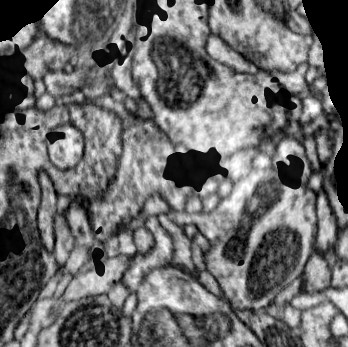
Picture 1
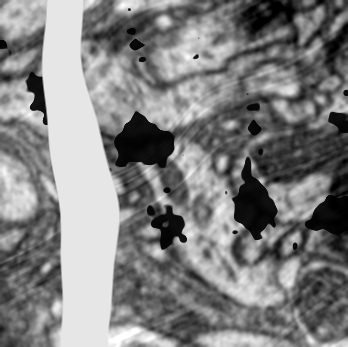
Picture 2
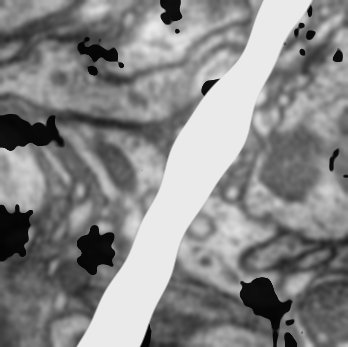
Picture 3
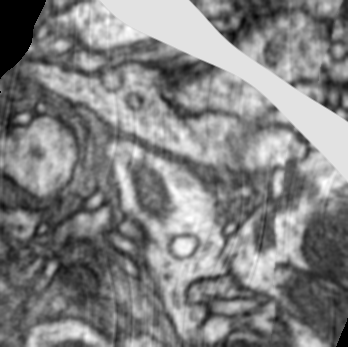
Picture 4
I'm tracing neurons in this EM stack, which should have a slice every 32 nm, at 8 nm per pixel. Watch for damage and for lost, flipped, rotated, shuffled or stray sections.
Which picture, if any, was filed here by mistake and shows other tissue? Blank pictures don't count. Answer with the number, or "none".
1

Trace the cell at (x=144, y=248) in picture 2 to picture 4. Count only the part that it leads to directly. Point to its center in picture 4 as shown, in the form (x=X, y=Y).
(x=126, y=262)

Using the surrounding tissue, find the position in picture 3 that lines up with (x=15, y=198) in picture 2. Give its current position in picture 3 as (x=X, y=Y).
(x=23, y=180)

